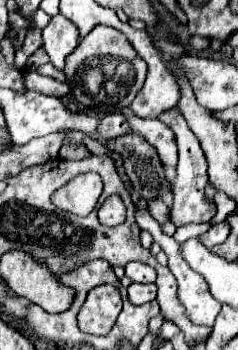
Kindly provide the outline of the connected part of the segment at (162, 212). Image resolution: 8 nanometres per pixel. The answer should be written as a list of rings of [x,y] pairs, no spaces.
[[[161,198],[148,202],[151,215],[160,223],[164,223],[170,219],[170,208],[163,202]]]

